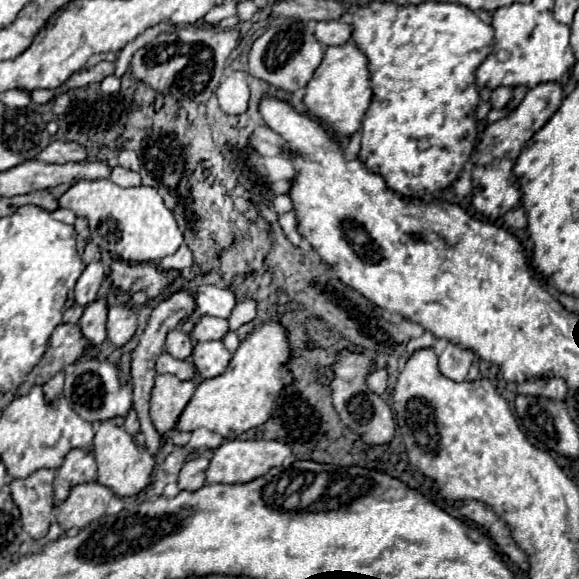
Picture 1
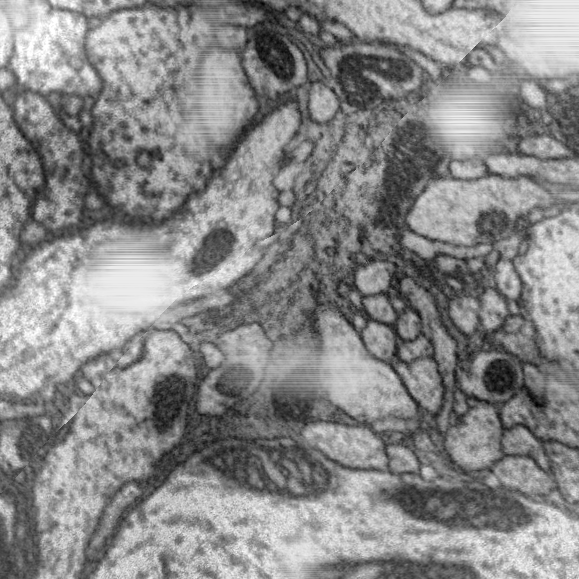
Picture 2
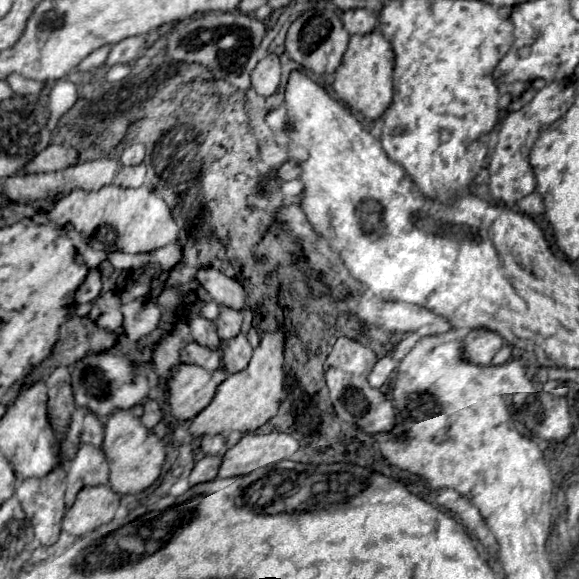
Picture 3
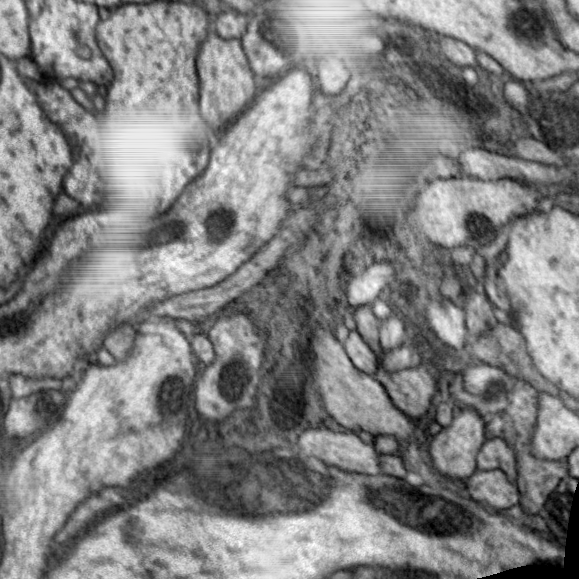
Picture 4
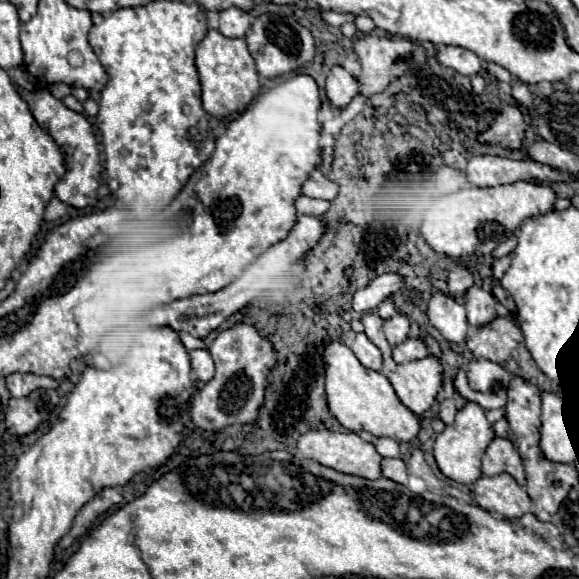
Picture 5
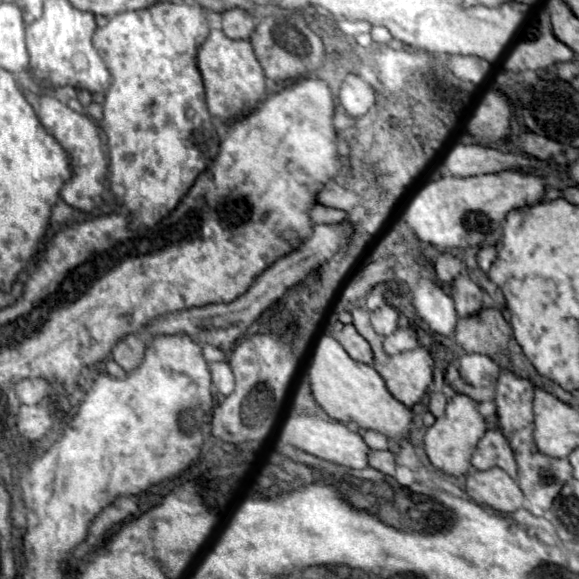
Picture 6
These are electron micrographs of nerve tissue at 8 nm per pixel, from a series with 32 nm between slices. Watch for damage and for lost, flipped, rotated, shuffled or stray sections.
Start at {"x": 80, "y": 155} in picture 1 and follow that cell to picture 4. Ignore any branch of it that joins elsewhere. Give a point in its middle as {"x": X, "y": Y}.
{"x": 526, "y": 149}

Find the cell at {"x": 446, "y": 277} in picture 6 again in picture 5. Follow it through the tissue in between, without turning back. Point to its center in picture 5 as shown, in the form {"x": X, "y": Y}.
{"x": 460, "y": 280}

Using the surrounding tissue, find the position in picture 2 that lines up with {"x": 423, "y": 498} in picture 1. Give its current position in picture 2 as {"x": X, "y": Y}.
{"x": 174, "y": 476}

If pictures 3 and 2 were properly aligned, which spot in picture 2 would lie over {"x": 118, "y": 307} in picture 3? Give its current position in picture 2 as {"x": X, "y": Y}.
{"x": 480, "y": 302}

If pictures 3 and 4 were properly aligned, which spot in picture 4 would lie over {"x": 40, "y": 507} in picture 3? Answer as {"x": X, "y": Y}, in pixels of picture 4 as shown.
{"x": 540, "y": 483}

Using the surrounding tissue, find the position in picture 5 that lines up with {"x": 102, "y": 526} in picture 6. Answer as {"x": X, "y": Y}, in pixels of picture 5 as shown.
{"x": 86, "y": 516}

